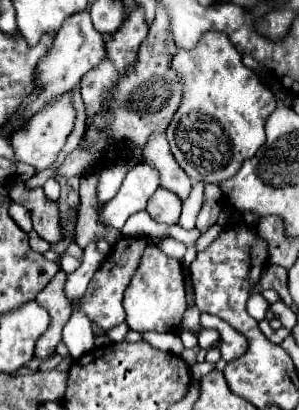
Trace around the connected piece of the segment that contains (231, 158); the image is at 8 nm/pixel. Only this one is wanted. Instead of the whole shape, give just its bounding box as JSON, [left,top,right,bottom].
[167,33,279,183]

